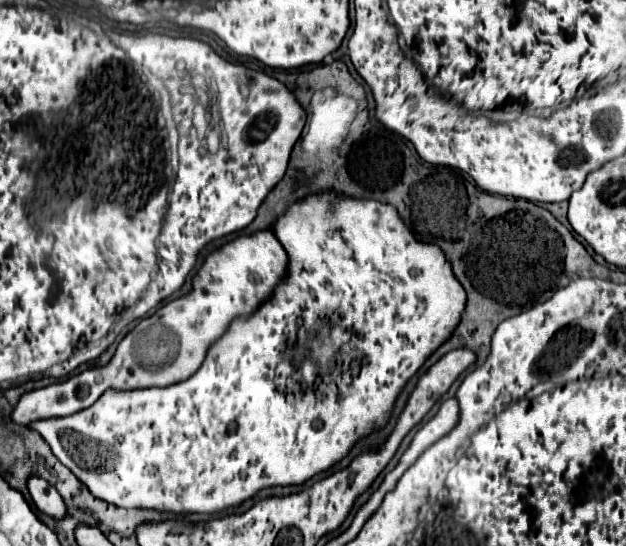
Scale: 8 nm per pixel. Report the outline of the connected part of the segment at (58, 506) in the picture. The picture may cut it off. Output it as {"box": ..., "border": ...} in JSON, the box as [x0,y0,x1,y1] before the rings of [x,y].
{"box":[28,478,68,520],"border":[[[30,478],[28,480],[28,490],[32,494],[32,500],[34,504],[38,506],[40,512],[52,516],[54,520],[64,520],[66,514],[68,514],[68,508],[62,500],[62,496],[42,478]]]}

